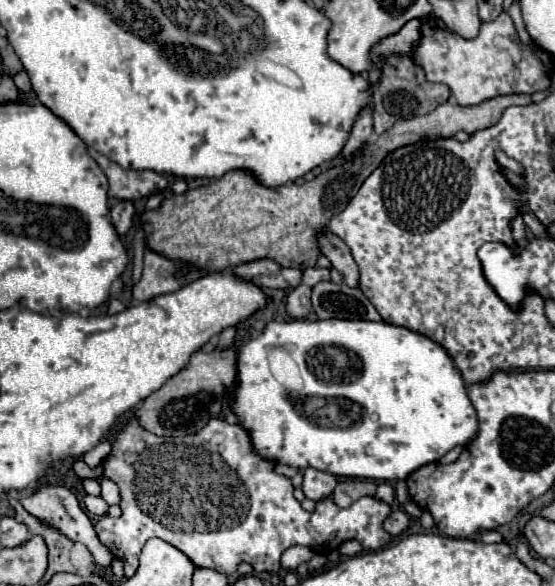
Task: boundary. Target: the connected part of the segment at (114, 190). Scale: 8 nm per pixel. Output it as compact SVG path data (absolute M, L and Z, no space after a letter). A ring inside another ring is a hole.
M89 148L89 154L105 172L105 176L109 180L109 196L113 196L113 198L139 200L143 196L163 192L169 186L169 182L165 180L163 174L157 174L151 170L143 170L143 172L125 170L117 162L95 152L93 148Z

